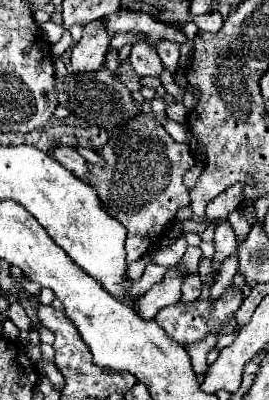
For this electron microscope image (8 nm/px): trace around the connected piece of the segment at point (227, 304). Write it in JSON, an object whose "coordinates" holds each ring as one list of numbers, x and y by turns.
{"coordinates":[[230,285,230,287,224,291,224,295,218,297,216,301,212,301,212,299,204,299,204,301,196,299,196,301,190,301,190,303,178,301,178,303,174,303,174,305,168,305,168,307,160,309,154,319,156,319,156,323,166,331,166,335,168,335,170,339,174,339,174,341,180,343,180,345,190,345,190,343,196,343,196,341,206,339,210,333,216,335,216,337,220,337,220,335,222,335,222,327,226,327,226,325,230,323,230,317,236,315,236,311,238,311,240,305,242,305,242,299,244,299,244,297,242,297,242,291,238,291,238,289,234,289,234,287]]}

